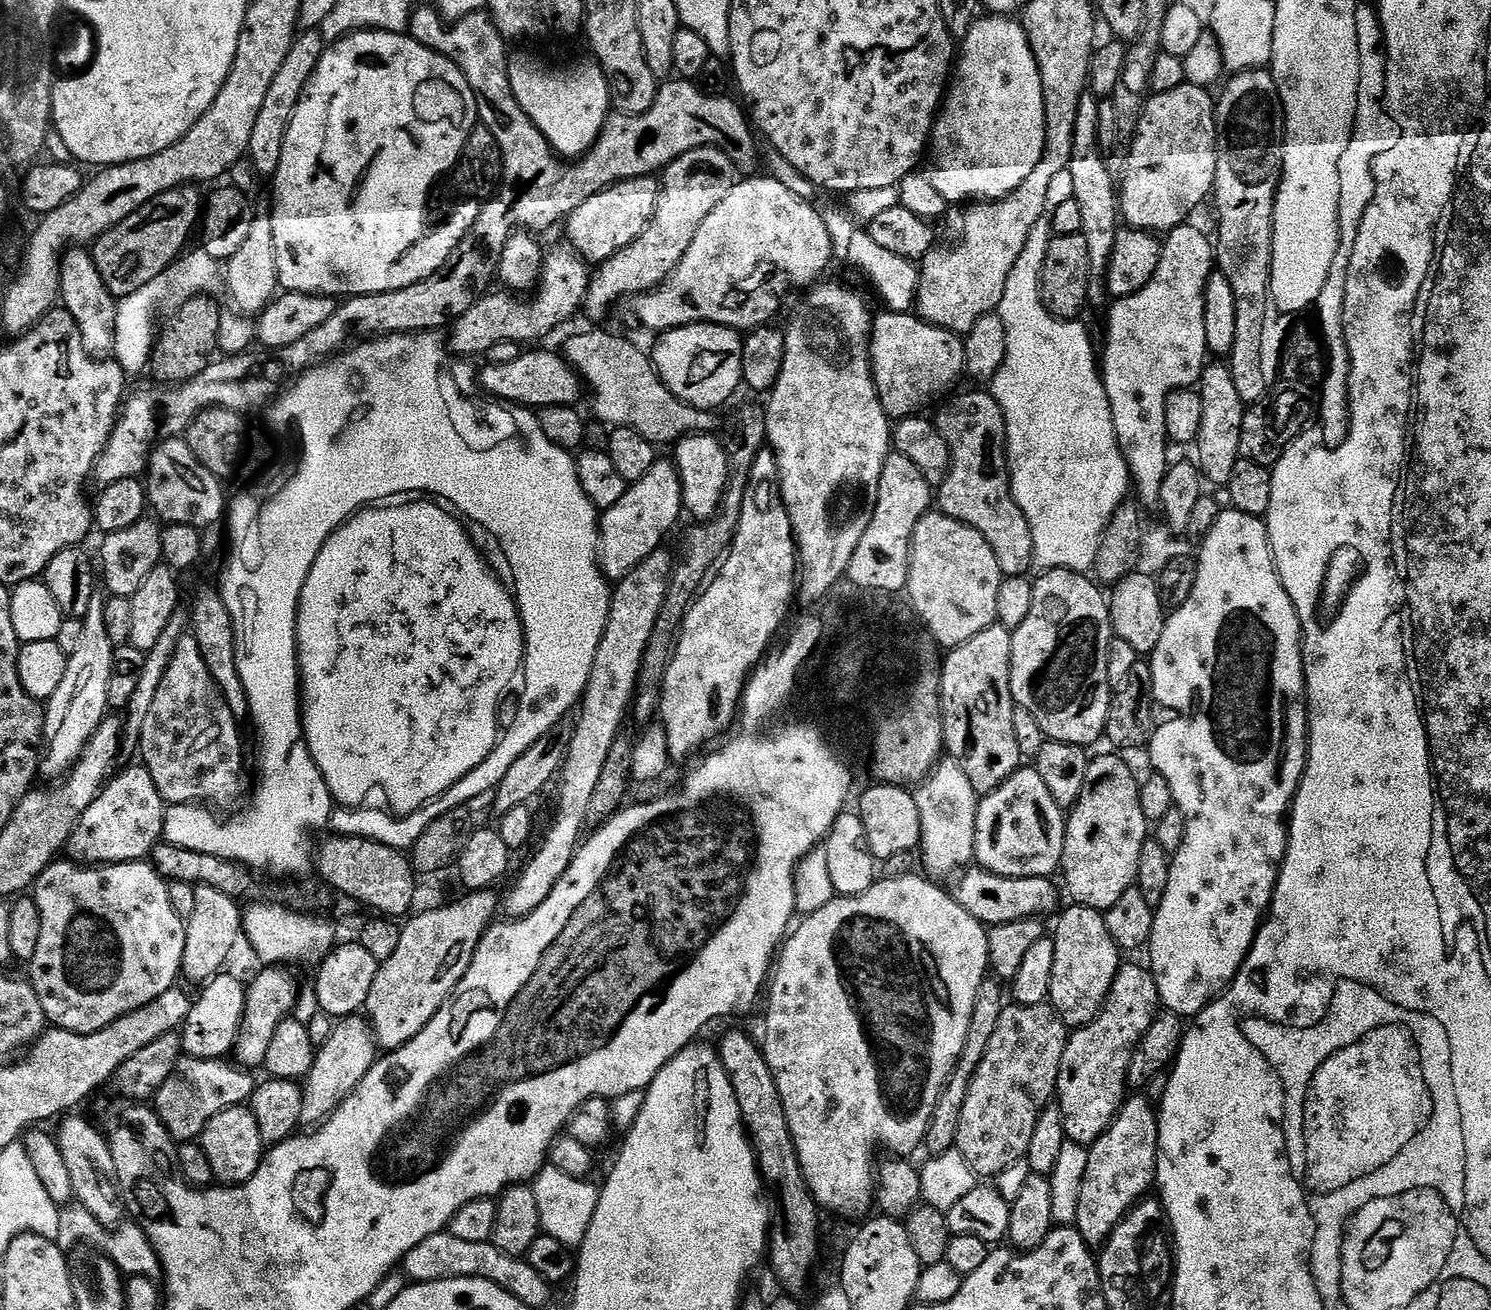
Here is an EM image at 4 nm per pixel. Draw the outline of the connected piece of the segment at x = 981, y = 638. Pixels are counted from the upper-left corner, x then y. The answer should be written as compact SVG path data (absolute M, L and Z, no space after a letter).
M998 622L986 630L974 634L970 642L951 649L944 660L944 669L939 669L940 714L944 717L944 747L947 755L962 766L970 786L977 794L993 792L1006 778L1021 767L1022 757L1018 742L1014 742L1014 701L1010 690L1010 654L1012 653L1012 632Z

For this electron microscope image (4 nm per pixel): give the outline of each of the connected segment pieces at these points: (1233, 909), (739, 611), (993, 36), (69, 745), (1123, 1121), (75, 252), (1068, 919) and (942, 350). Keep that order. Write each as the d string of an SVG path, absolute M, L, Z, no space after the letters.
M1235 510L1221 511L1220 517L1214 522L1199 548L1194 590L1181 608L1175 609L1165 619L1162 638L1158 638L1158 646L1150 654L1151 699L1155 703L1157 700L1166 711L1172 712L1172 717L1162 721L1157 728L1155 725L1147 748L1149 747L1148 752L1152 755L1152 768L1169 784L1173 805L1180 809L1184 819L1184 837L1182 846L1171 857L1168 865L1168 881L1160 903L1154 908L1152 933L1146 945L1146 953L1148 952L1147 963L1150 965L1152 977L1158 986L1161 1005L1169 1013L1181 1018L1195 1017L1232 983L1256 941L1256 934L1269 911L1272 892L1276 888L1276 879L1280 876L1280 866L1284 862L1284 852L1288 848L1286 817L1293 800L1296 799L1296 789L1300 786L1300 780L1304 777L1304 765L1308 762L1308 706L1304 690L1304 653L1300 619L1290 594L1286 594L1280 581L1276 560L1272 557L1267 523L1259 516L1242 514Z
M768 450L760 451L752 463L736 536L723 557L719 570L720 573L716 572L707 581L706 587L685 614L683 627L675 638L675 647L665 672L662 691L659 693L661 696L658 720L664 725L666 738L670 742L670 754L676 762L686 759L687 756L695 757L707 740L720 735L723 737L733 727L738 716L740 697L744 695L744 686L756 665L773 647L772 635L783 626L784 619L788 616L788 603L792 596L794 600L798 592L796 539L790 526L790 514L782 498L780 471L776 460L768 460Z
M992 14L987 18L989 20L977 19L959 45L958 59L946 95L932 125L930 151L926 156L926 175L930 186L934 186L934 190L938 190L938 194L942 194L942 198L952 206L963 200L991 202L1009 196L1030 176L1030 170L1038 166L1044 153L1044 95L1037 62L1023 27L1004 14Z
M92 599L90 610L83 618L82 638L77 648L69 655L68 669L66 670L65 685L80 684L80 689L72 696L64 717L56 729L51 729L46 740L46 755L40 761L39 775L60 778L67 774L84 754L84 748L90 738L98 730L98 726L109 715L110 697L108 683L113 680L112 653L114 645L110 642L110 634L106 634L106 618L104 617L104 600Z
M1129 1095L1108 1129L1088 1148L1085 1177L1074 1227L1089 1246L1103 1245L1109 1234L1137 1207L1136 1199L1154 1184L1158 1112L1147 1095Z
M81 247L65 251L60 263L60 302L63 309L78 322L83 348L96 359L109 357L115 349L117 299L105 286L96 261Z
M1066 908L1059 913L1060 921L1054 933L1054 968L1050 974L1048 1000L1063 1024L1075 1030L1089 1024L1103 1008L1116 972L1120 969L1122 952L1116 947L1114 938L1110 938L1103 915L1095 908Z
M884 310L884 313L877 315L875 319L872 321L872 346L870 349L870 359L872 362L872 376L876 380L876 389L878 390L878 394L880 395L880 401L882 402L882 406L884 407L884 412L888 417L890 417L893 421L904 420L907 416L914 416L920 413L923 413L925 410L924 407L927 406L931 400L939 401L941 397L940 395L943 392L951 393L956 383L959 382L960 376L965 375L964 370L964 342L963 339L955 332L948 332L944 328L939 328L938 326L934 326L933 324L928 324L926 321L920 319L919 315L911 314L912 316L907 316L904 312L888 312L892 310Z

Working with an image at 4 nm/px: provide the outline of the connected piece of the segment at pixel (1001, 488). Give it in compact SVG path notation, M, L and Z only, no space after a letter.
M991 391L964 392L961 396L955 396L951 397L953 400L949 404L941 403L941 408L934 415L936 429L948 447L950 458L946 478L938 486L939 511L978 530L978 534L990 542L990 550L994 550L994 558L998 558L998 566L1004 576L1025 575L1029 571L1027 568L1033 567L1032 535L1022 510L1012 501L1012 485L1008 483L1004 415Z

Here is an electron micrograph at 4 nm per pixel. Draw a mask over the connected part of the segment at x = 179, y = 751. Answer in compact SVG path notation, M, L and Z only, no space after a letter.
M185 634L174 646L158 685L158 694L154 694L154 703L150 705L150 714L146 714L146 722L142 722L138 749L139 759L144 768L150 770L150 778L154 778L154 786L158 786L158 794L162 794L165 805L199 804L221 810L230 807L243 794L244 752L240 749L240 728L234 714L230 714L230 706L226 706L222 690L214 682L210 670L206 670L198 642L191 634Z

